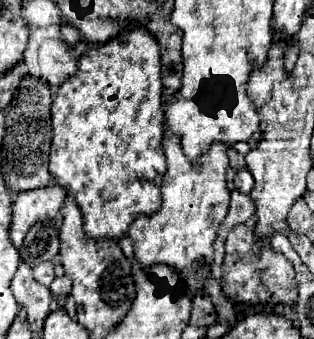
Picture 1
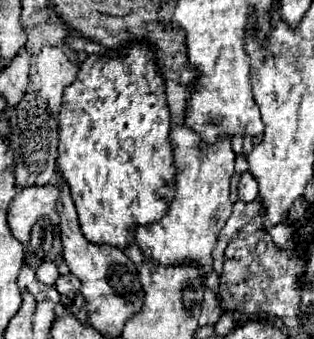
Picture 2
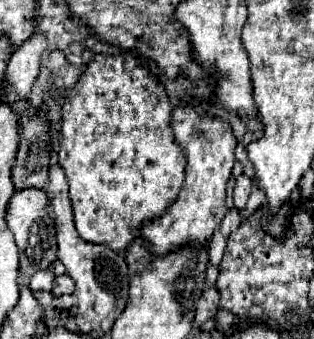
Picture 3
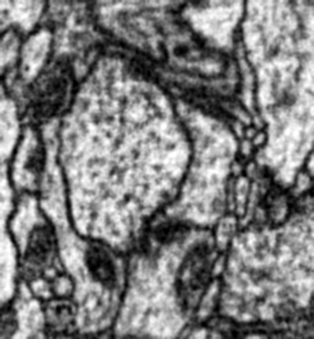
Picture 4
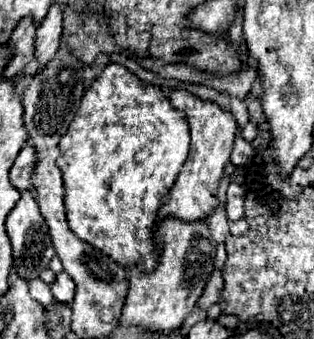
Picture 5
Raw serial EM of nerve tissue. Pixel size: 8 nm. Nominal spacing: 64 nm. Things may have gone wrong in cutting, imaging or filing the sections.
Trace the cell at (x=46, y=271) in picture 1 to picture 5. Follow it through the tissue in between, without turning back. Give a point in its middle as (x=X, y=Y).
(x=40, y=291)

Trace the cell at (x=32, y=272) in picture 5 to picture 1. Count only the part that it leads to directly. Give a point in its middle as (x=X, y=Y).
(x=37, y=215)

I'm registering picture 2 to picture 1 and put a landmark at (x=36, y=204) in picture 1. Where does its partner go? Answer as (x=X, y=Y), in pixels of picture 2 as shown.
(x=41, y=200)

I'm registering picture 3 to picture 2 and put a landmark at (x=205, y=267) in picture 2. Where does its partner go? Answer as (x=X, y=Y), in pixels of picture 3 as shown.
(x=202, y=266)

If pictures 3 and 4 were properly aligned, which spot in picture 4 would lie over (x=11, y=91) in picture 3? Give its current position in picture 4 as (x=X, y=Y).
(x=10, y=90)

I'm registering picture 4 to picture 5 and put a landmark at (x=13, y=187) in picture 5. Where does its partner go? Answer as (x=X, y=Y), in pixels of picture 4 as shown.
(x=15, y=190)

